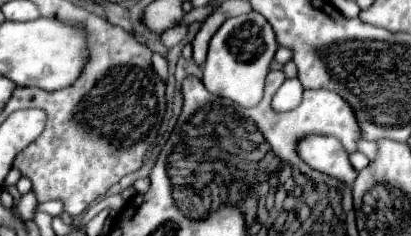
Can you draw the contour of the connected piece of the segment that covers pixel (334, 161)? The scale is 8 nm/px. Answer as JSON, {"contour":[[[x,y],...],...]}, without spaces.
{"contour":[[[322,135],[304,137],[298,145],[298,155],[312,169],[322,171],[338,181],[344,181],[346,185],[352,185],[358,175],[348,161],[348,153],[334,137],[322,137]]]}

